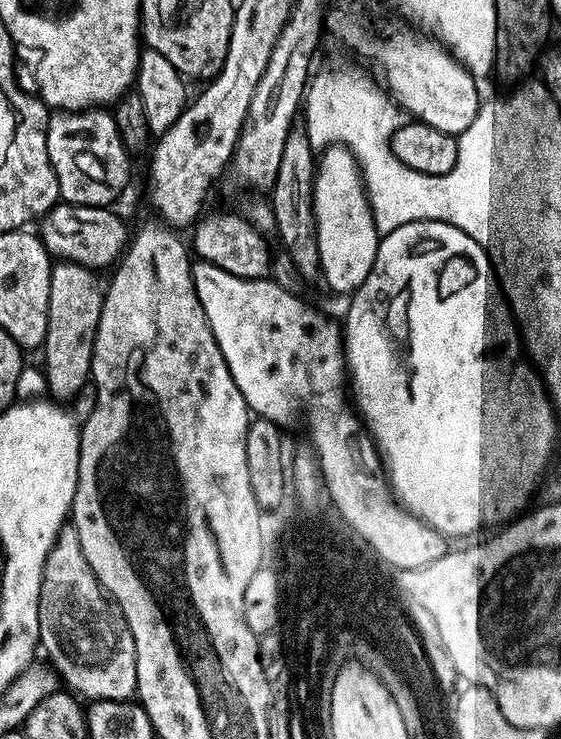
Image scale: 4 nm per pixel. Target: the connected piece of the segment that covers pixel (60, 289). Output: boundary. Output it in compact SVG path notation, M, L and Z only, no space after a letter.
M56 262L52 266L42 371L47 395L56 402L68 402L83 384L89 383L92 374L92 342L106 291L96 276L99 275L93 269L80 264Z

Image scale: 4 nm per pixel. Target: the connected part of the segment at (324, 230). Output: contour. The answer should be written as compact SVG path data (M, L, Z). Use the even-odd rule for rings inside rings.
M329 146L319 153L320 165L316 168L316 181L310 188L310 203L312 217L316 220L316 245L320 259L320 274L323 283L328 283L336 292L351 294L366 280L372 266L376 251L380 245L381 233L376 230L376 223L372 217L372 208L368 205L367 193L364 191L363 180L355 160L341 146Z

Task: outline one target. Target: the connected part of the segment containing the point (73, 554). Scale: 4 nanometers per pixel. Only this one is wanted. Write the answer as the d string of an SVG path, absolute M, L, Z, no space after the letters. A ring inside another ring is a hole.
M64 530L50 549L40 578L38 598L38 626L40 627L39 647L48 651L54 667L60 671L67 687L77 697L93 700L131 701L136 696L136 651L134 638L126 626L126 618L110 599L104 587L98 582L90 562L80 549L75 531Z

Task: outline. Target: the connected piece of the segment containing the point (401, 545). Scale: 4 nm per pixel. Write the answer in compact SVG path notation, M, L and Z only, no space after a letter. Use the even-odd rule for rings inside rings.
M197 259L192 264L192 285L230 378L247 402L249 413L284 428L286 424L298 423L304 412L310 440L316 450L314 454L320 464L319 475L325 480L334 505L339 505L344 516L368 537L368 547L373 555L384 564L394 565L394 568L401 565L400 558L418 558L420 564L429 564L444 557L448 551L447 539L401 508L399 501L392 496L379 452L346 395L346 361L341 325L323 316L318 309L311 308L306 301L299 300L295 291L283 288L271 278L238 278L205 260Z

